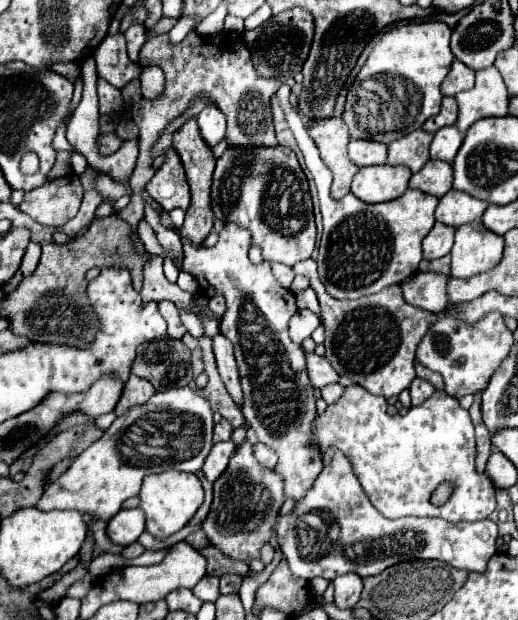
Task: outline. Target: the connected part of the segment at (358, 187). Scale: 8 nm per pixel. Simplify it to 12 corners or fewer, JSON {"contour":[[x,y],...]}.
{"contour":[[364,166],[352,194],[368,204],[404,194],[406,166]]}

